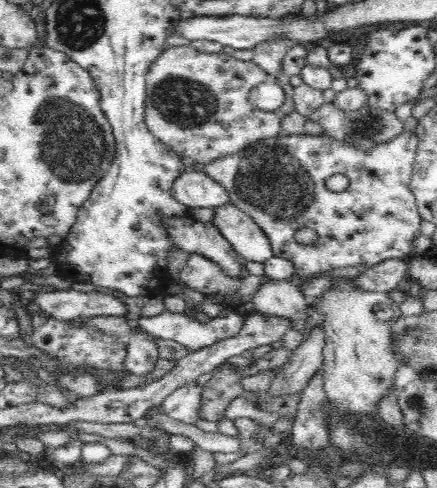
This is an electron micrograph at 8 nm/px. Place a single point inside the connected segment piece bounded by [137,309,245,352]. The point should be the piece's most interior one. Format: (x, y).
(184, 328)

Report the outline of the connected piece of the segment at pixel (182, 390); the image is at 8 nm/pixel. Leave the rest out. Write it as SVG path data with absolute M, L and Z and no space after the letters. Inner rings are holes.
M197 381L180 385L163 400L162 411L174 420L195 425L199 419L203 390Z

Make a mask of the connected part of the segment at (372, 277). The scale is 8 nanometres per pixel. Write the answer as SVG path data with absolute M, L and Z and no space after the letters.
M388 259L384 263L366 268L354 278L354 287L364 291L387 292L400 287L400 282L409 269L409 259Z

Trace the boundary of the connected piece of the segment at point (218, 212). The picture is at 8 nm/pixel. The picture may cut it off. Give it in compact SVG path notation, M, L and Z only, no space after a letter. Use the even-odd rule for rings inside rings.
M232 202L214 208L211 220L236 252L247 261L265 263L273 256L270 239L266 233Z

